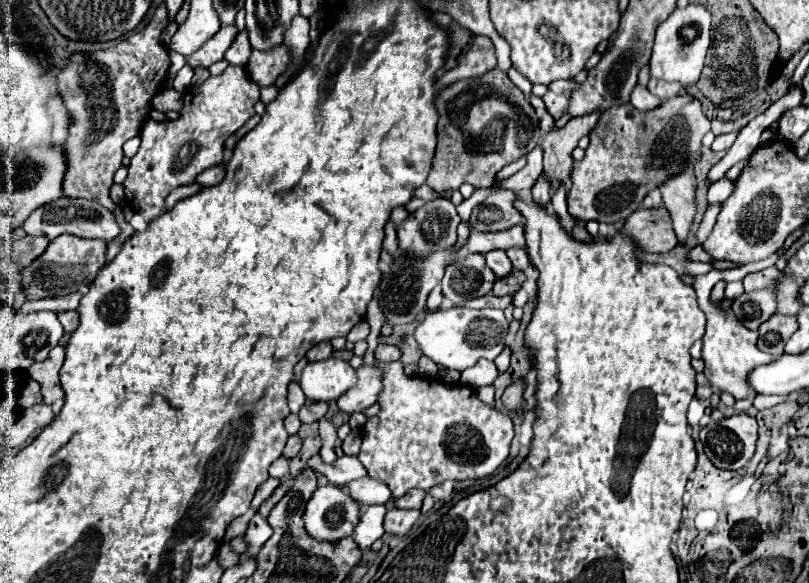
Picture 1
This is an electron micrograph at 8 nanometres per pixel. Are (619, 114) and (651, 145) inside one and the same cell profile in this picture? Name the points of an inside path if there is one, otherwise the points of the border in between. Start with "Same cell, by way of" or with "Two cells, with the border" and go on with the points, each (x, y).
Same cell, by way of (625, 122)

